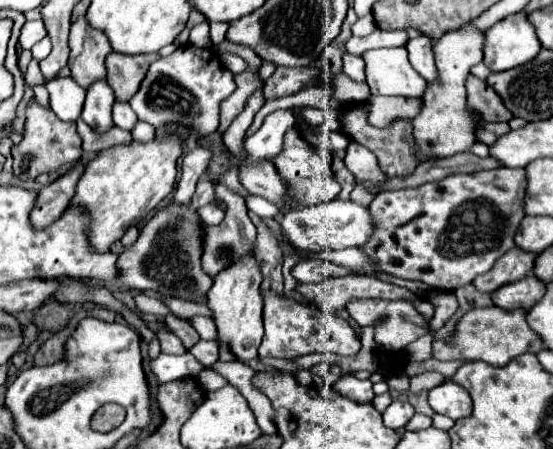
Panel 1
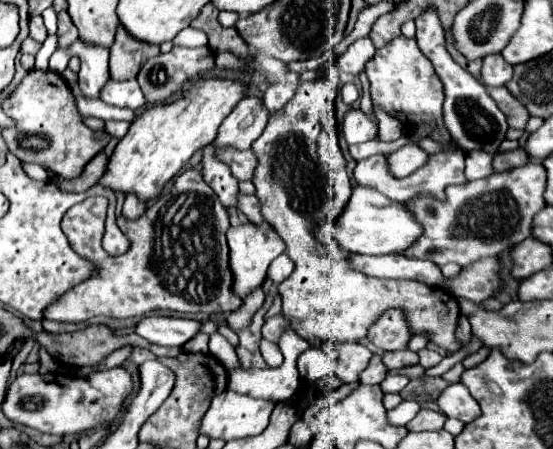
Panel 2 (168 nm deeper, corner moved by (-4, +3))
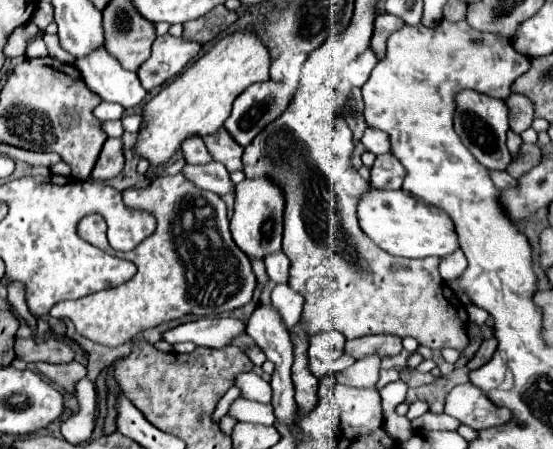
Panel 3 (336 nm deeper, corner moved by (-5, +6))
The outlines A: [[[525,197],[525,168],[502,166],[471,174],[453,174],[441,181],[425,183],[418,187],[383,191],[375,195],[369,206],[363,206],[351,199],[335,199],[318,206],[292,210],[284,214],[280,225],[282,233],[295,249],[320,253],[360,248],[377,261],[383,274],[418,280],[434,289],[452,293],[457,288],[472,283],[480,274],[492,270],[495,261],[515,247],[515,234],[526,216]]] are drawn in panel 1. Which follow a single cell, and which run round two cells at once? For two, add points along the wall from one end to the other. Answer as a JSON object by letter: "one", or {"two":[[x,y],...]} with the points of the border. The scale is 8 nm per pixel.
{"A":{"two":[[369,206],[374,228],[373,233],[361,248]]}}

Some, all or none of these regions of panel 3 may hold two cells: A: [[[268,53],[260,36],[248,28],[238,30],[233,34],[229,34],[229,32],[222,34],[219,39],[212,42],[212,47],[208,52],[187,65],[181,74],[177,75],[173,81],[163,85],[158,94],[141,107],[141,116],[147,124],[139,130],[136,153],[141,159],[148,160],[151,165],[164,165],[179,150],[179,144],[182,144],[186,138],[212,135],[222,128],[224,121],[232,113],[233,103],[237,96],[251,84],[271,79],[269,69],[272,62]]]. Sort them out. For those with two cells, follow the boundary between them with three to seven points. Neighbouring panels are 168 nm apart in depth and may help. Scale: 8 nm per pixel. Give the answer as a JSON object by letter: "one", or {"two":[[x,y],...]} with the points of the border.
{"A":"one"}

